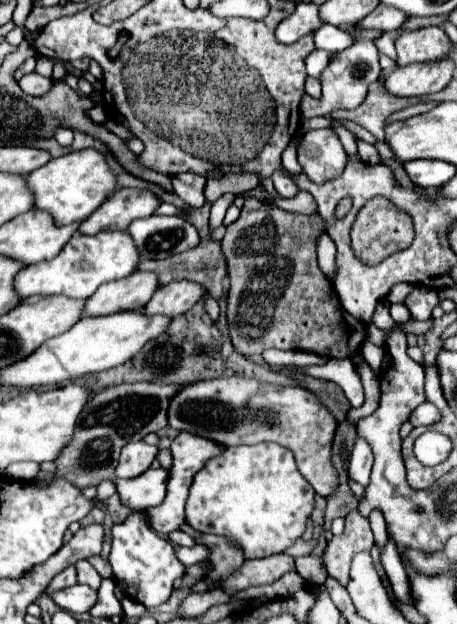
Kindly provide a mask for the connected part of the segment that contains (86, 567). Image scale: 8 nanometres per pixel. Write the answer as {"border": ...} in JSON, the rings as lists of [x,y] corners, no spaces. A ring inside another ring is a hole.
{"border":[[[78,561],[76,571],[78,571],[78,583],[86,583],[92,589],[100,587],[100,575],[88,561]]]}

